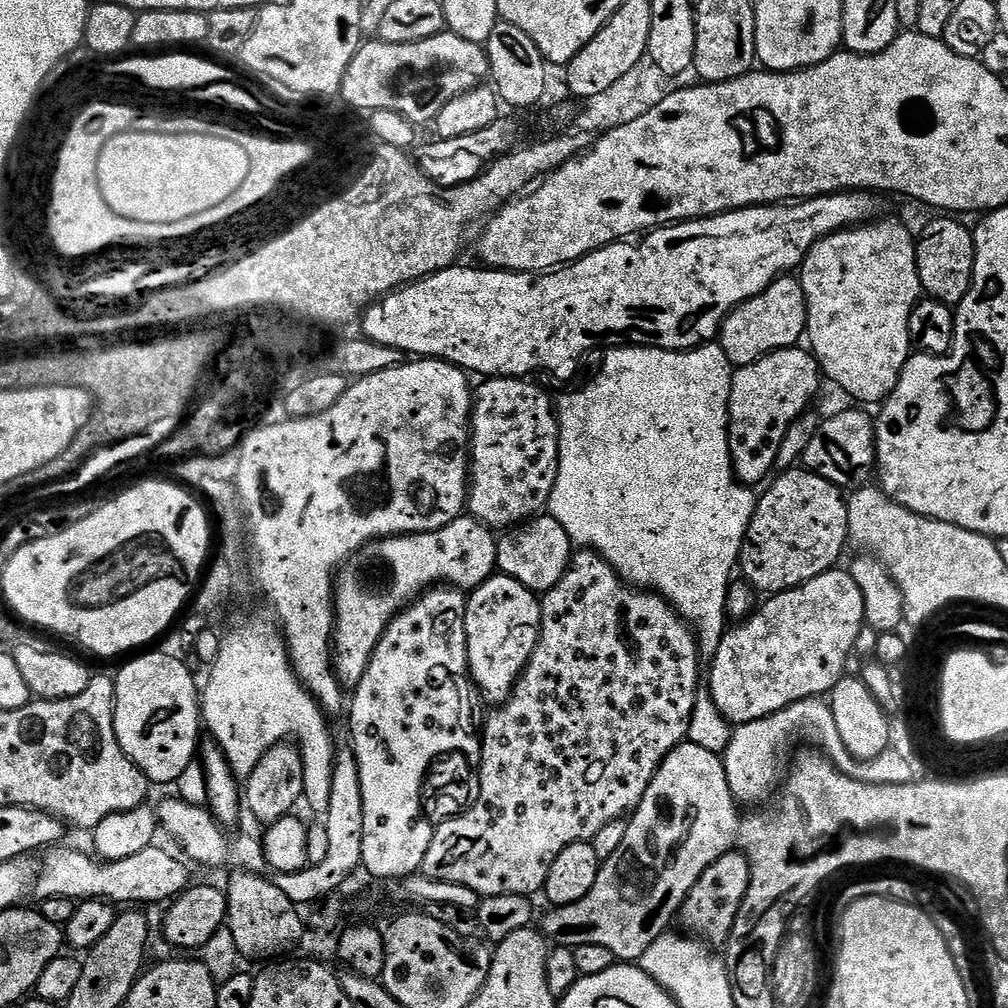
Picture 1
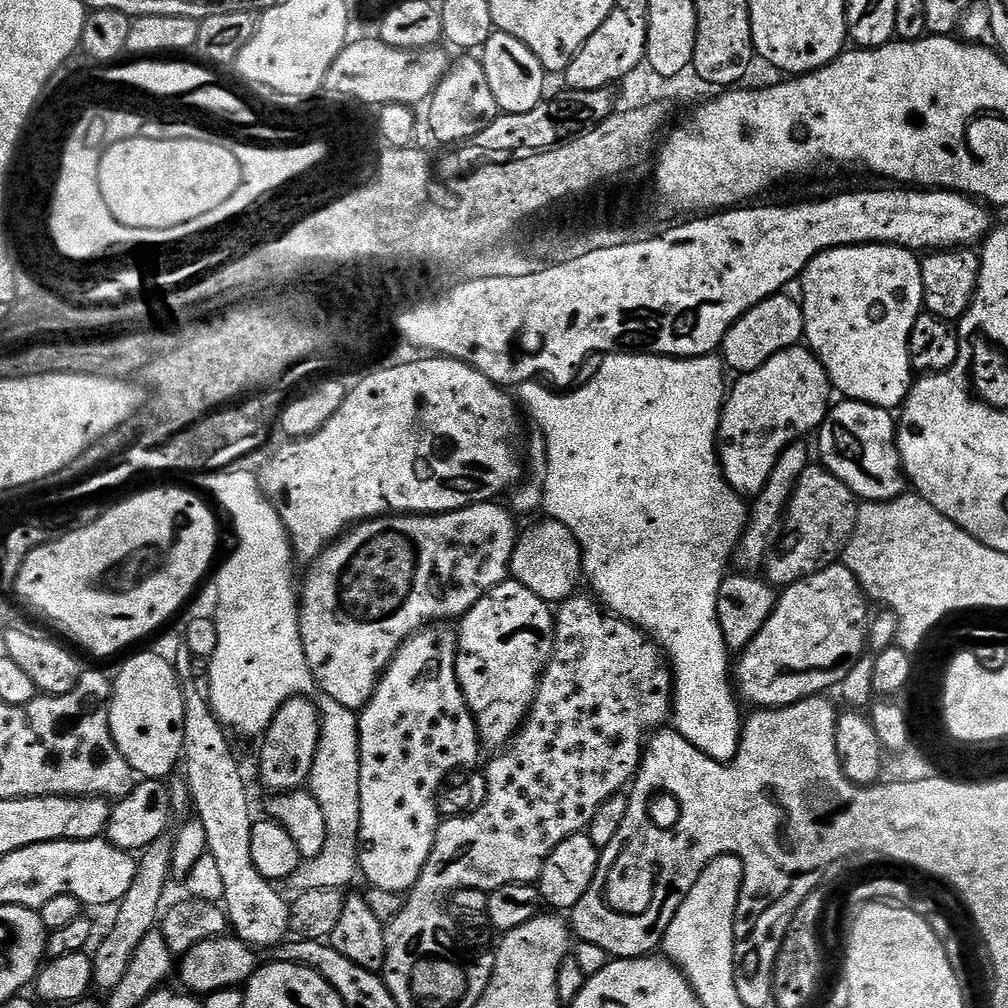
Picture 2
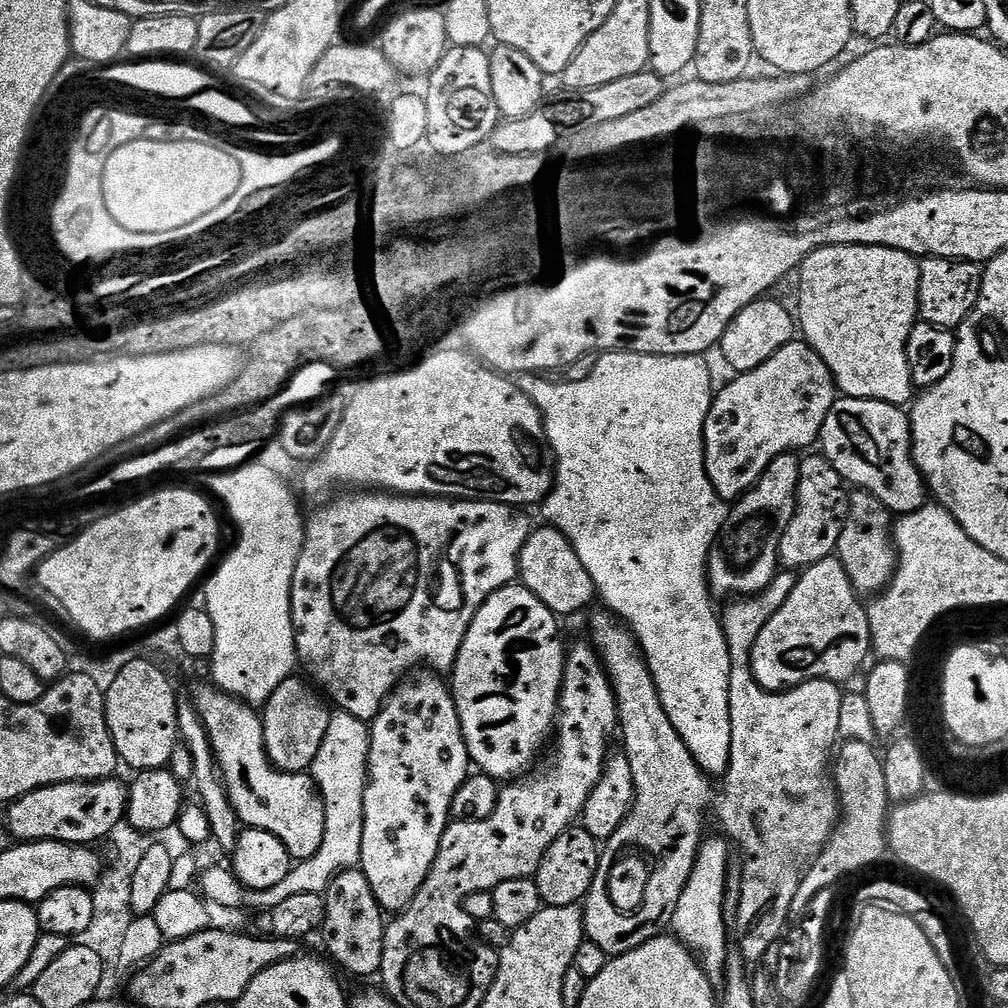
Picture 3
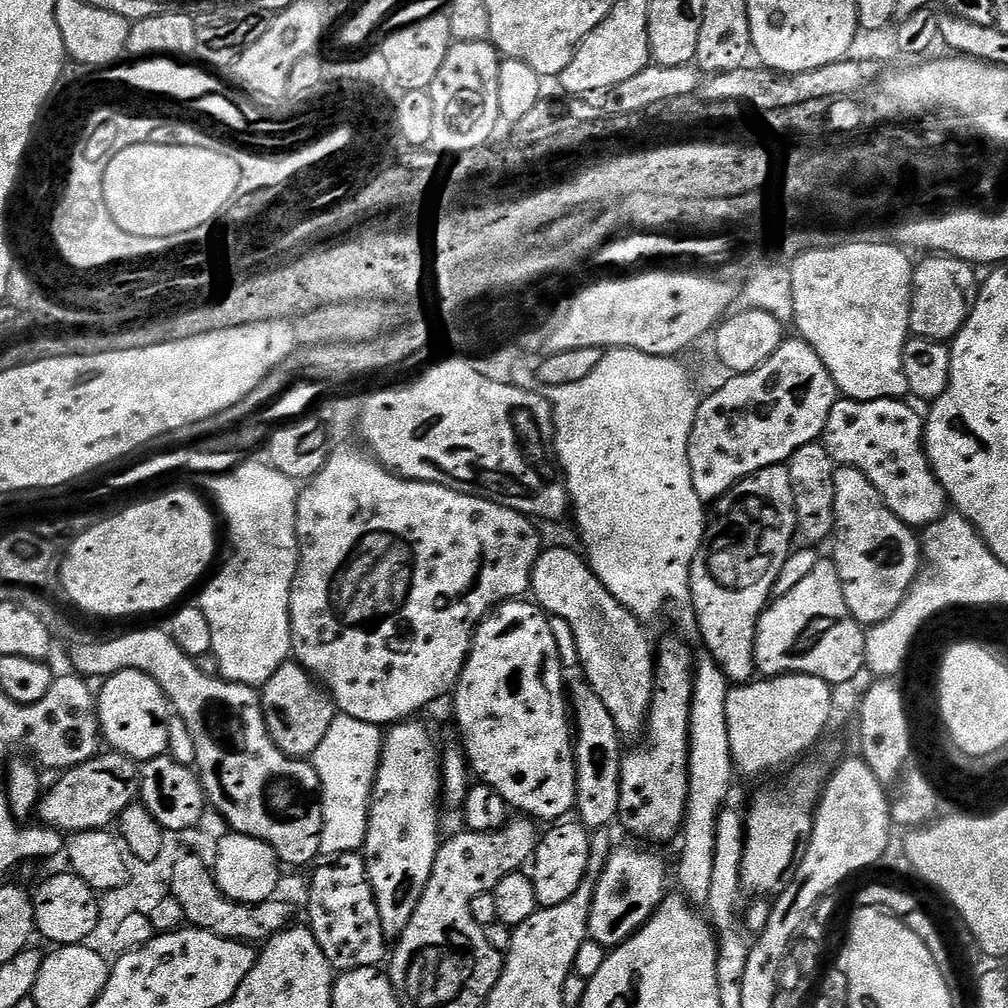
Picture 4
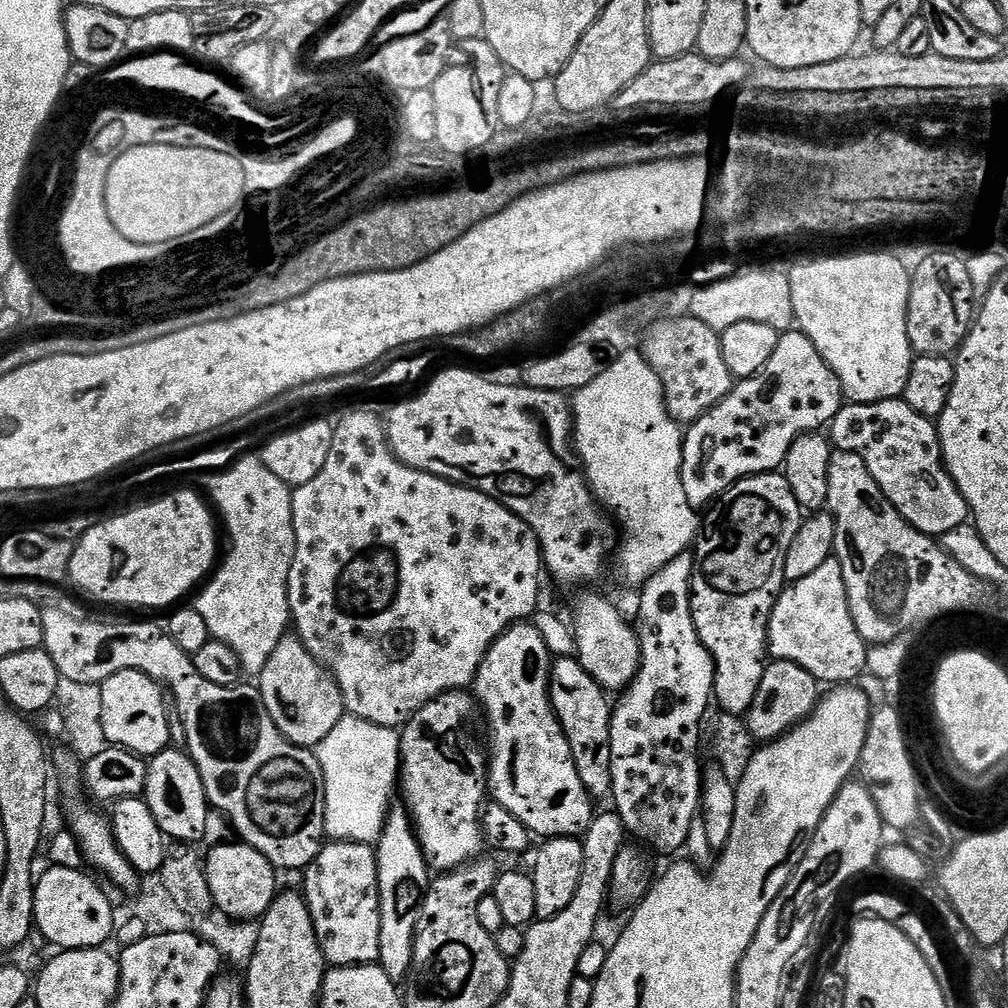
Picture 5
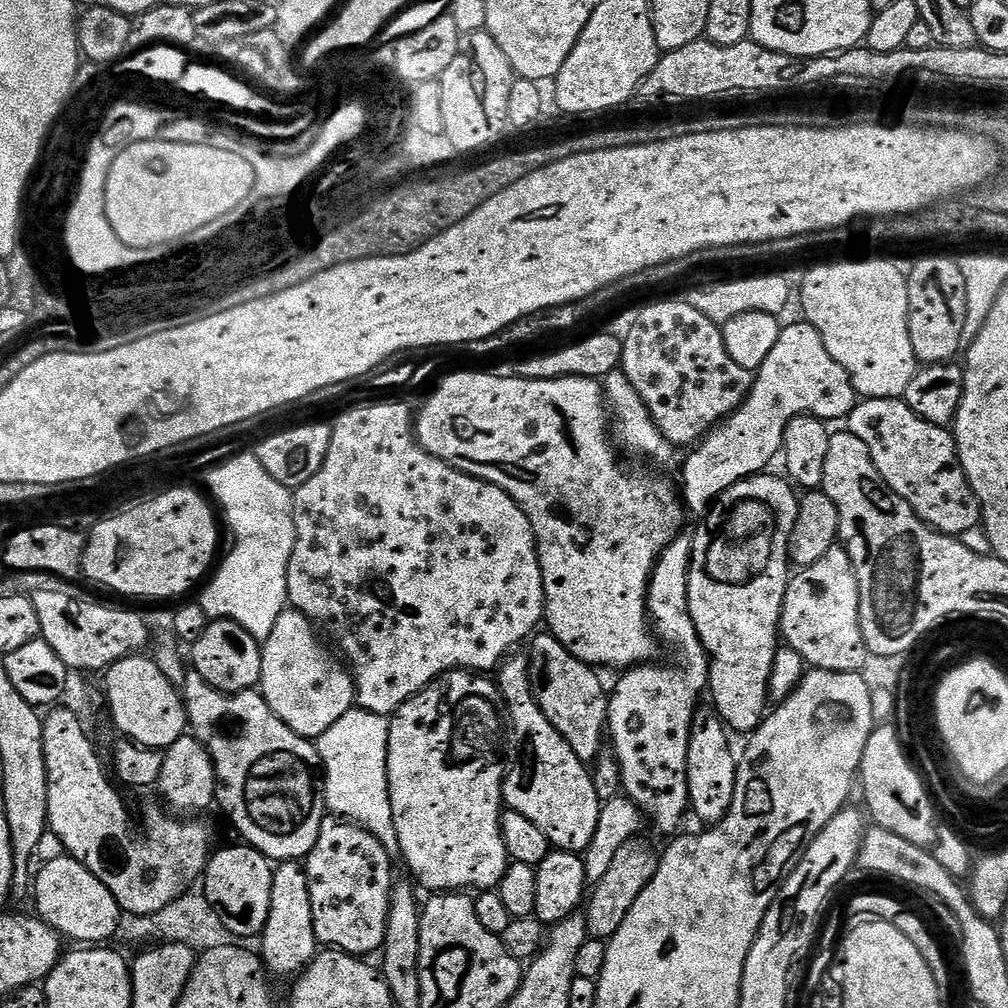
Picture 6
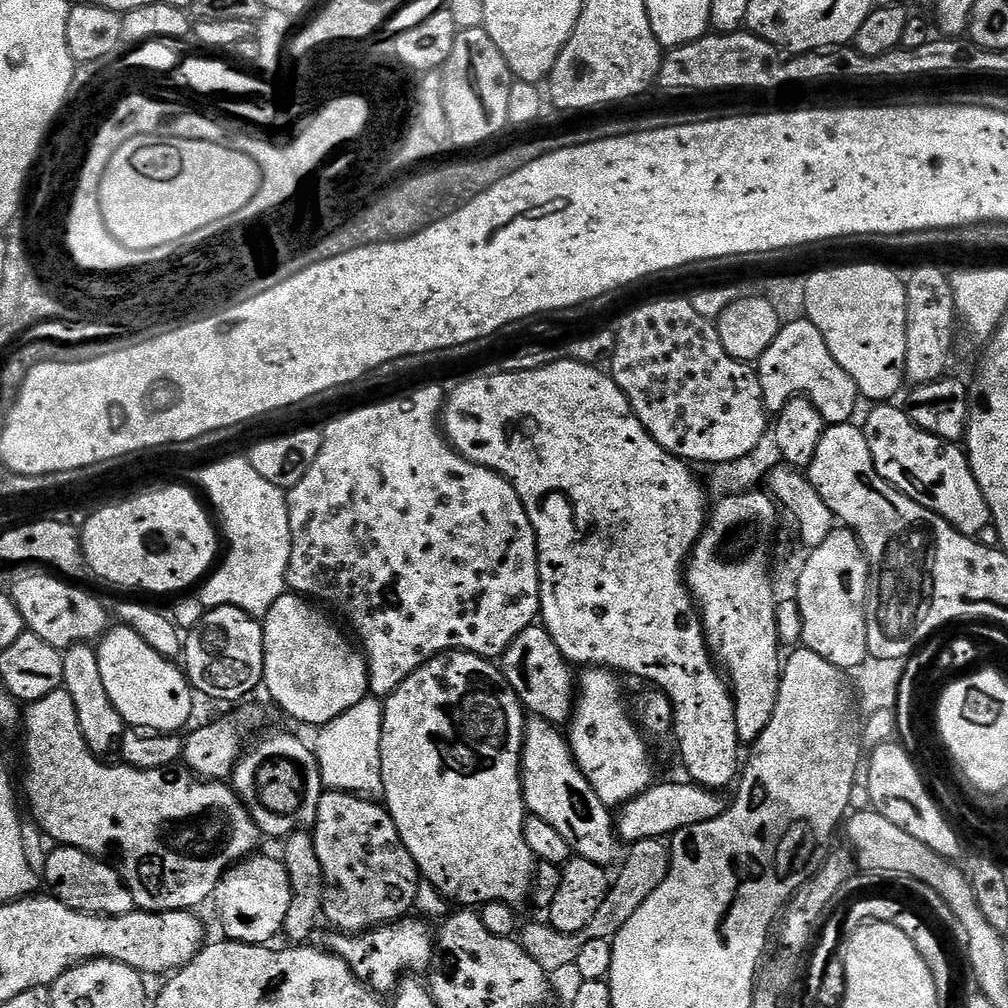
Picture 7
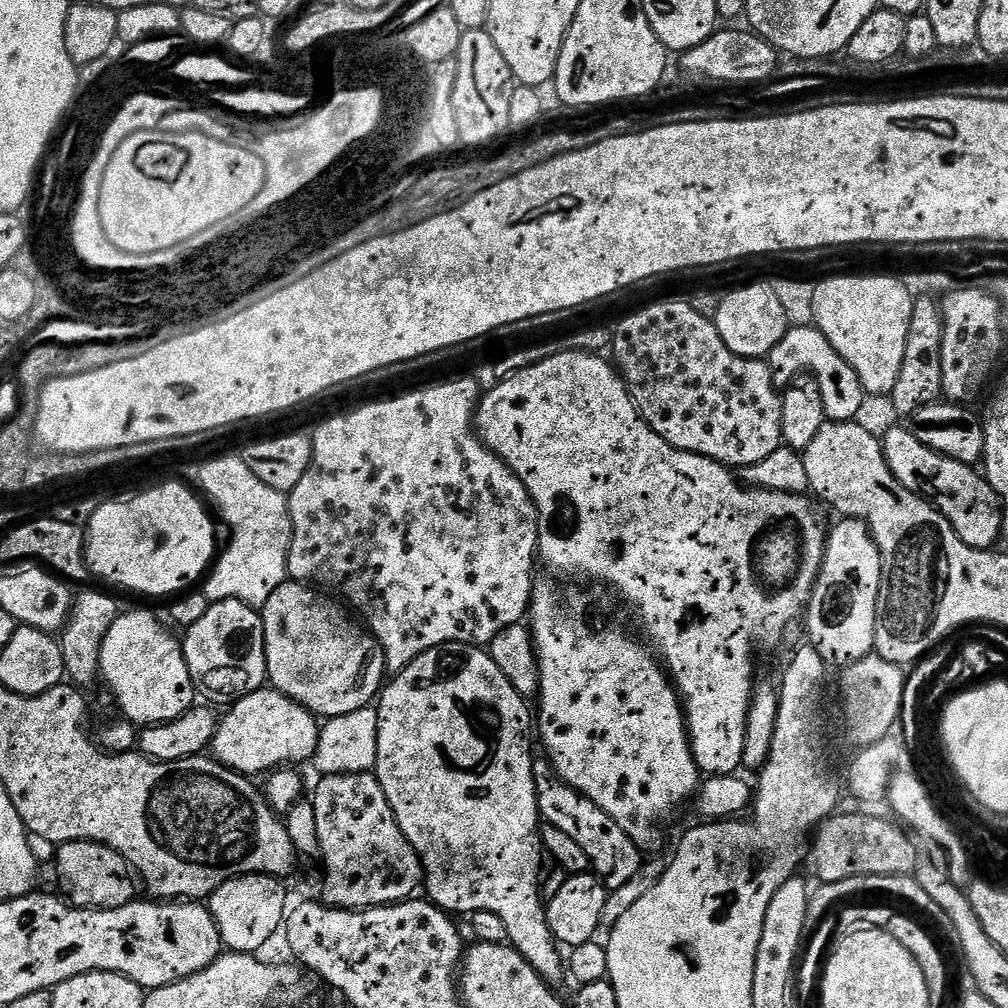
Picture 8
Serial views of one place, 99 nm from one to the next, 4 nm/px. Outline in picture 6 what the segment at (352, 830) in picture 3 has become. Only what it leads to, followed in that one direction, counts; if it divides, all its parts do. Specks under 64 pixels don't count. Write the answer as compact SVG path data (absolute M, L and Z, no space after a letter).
M353 706L346 714L342 714L342 718L338 718L338 722L334 722L334 726L330 726L330 730L326 730L323 734L315 737L314 743L318 754L320 755L320 767L324 773L324 802L329 813L335 814L337 817L345 820L351 820L352 823L360 825L361 828L367 830L370 834L374 834L374 838L378 838L378 842L382 842L385 848L392 850L397 847L396 831L394 830L394 818L390 810L390 790L388 789L388 725L389 717L379 716L373 712L367 712L365 708Z

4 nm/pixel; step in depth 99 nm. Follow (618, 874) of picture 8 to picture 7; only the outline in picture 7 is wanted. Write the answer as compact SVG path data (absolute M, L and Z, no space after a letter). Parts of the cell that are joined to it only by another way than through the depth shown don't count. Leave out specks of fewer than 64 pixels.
M532 718L524 729L524 753L520 759L520 782L524 806L531 815L550 824L570 845L579 859L601 866L615 865L621 859L622 847L614 831L614 816L594 794L590 782L580 773L565 733L547 720Z

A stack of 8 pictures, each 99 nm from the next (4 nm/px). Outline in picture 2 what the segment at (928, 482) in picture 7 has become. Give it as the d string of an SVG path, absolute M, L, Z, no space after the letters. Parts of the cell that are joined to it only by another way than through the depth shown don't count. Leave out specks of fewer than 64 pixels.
M844 398L839 402L829 407L828 416L818 429L819 463L861 501L894 500L905 495L906 477L896 451L897 421L893 413L861 400Z

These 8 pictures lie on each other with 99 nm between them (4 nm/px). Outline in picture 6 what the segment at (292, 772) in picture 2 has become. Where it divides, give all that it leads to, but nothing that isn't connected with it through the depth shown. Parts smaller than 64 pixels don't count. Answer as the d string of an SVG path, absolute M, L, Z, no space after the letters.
M285 610L278 622L274 622L270 638L263 641L260 654L262 670L258 688L264 700L270 706L270 710L274 710L276 717L286 722L286 726L290 726L290 730L309 738L318 737L330 730L330 726L334 726L334 722L338 722L338 718L342 718L342 714L346 714L354 706L356 698L356 686L351 671L339 659L336 661L324 649L323 643L325 644L325 641L318 635L311 620L307 620L301 612Z

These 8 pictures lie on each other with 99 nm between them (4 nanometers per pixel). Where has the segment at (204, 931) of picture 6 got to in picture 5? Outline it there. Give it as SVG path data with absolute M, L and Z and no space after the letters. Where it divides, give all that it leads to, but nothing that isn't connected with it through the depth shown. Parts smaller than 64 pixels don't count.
M145 879L142 886L143 892L145 891L145 899L142 906L135 908L134 914L144 920L147 935L182 933L191 929L204 941L210 942L220 952L221 957L225 959L231 958L240 968L248 967L250 959L254 956L255 947L258 946L258 937L261 934L259 921L233 920L221 912L211 912L192 918L190 914L180 910L173 904L166 888L155 879Z

